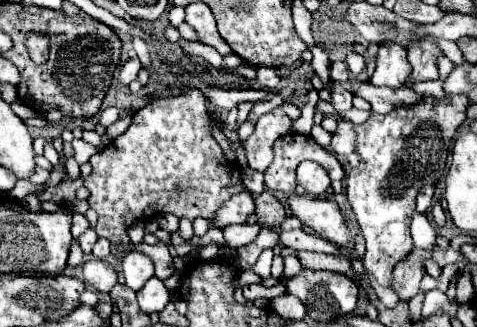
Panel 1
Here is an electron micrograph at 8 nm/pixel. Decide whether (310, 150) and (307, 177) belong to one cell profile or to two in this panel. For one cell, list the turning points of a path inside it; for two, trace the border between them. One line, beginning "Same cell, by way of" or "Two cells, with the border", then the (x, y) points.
Two cells, with the border (297, 180), (296, 169), (298, 165), (308, 160), (326, 169), (331, 182)

